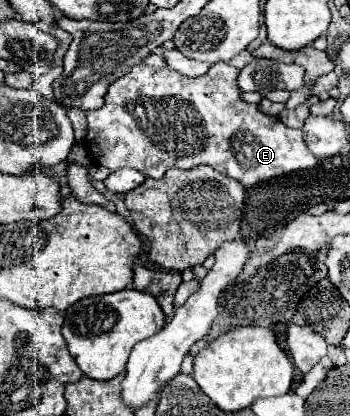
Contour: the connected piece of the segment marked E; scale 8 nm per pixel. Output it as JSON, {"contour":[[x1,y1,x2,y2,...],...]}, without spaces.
{"contour":[[139,64,127,76,109,86,105,104,99,110,86,112,86,118,89,134,85,139,93,144,87,147,95,154,95,160,111,172,119,168,135,168,147,178,161,178,169,168,189,170,207,164,241,182,243,186,253,186,281,174,309,170,317,164,315,156,305,146,301,130,287,128,279,118,263,114,257,104,247,104,241,98,241,90,237,86,237,68,229,64,215,64,205,76,199,78,181,76,167,66,151,68]]}

